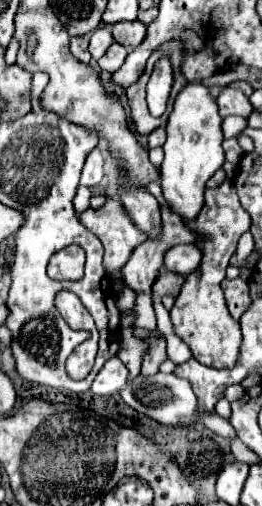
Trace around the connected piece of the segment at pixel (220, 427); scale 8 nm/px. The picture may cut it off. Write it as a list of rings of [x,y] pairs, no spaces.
[[[213,412],[213,414],[209,414],[209,418],[203,418],[203,420],[201,420],[201,426],[205,426],[205,428],[209,428],[209,430],[217,432],[217,434],[219,434],[219,436],[223,436],[223,438],[233,438],[233,436],[235,436],[233,426],[231,426],[225,418],[217,416],[215,412]]]

